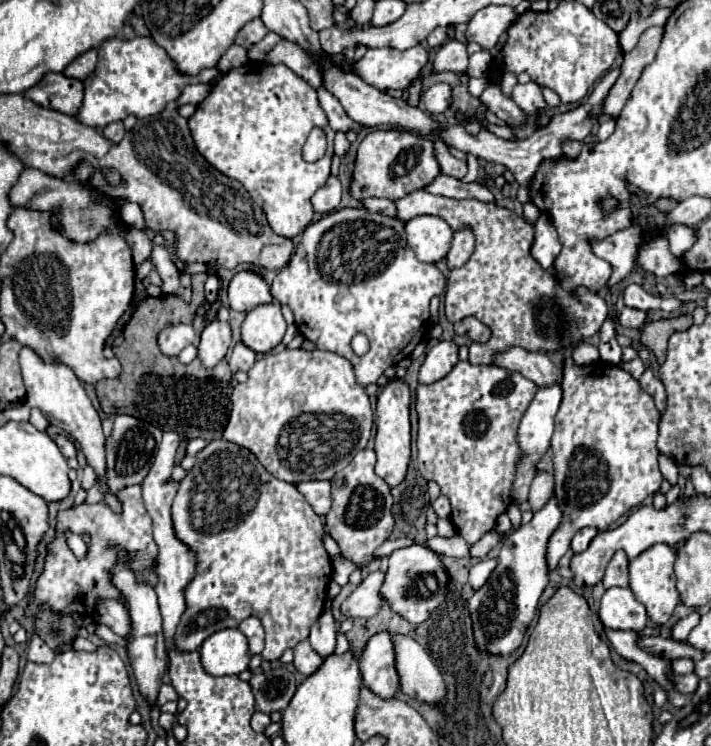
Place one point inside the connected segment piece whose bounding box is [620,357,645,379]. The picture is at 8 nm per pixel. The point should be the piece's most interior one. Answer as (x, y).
(636, 367)

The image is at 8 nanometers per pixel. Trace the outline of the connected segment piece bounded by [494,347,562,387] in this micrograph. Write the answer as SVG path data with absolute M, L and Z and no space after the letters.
M512 347L496 355L494 365L522 373L538 387L550 387L550 383L562 381L562 367L556 367L546 353L528 353L520 347Z

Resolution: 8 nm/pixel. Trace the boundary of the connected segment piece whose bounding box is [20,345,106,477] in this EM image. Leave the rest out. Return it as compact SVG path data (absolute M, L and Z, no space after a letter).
M24 345L20 349L20 367L26 387L26 403L30 407L38 407L50 423L60 427L64 433L68 433L74 443L84 451L88 463L94 467L98 477L104 477L106 461L104 461L104 435L102 435L102 423L98 417L98 411L92 407L84 387L80 385L78 377L70 367L58 361L46 361L42 359L32 347Z

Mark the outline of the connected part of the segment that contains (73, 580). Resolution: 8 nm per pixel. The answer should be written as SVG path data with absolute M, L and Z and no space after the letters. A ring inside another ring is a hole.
M130 485L118 491L116 495L118 501L122 503L120 513L110 511L110 505L106 501L100 501L96 505L80 503L76 507L58 511L56 537L48 545L48 555L44 559L42 573L24 607L24 613L28 617L36 617L40 613L40 607L46 607L46 611L50 611L54 617L60 619L72 615L92 617L100 599L118 599L126 607L126 599L112 583L112 569L118 563L118 549L124 549L128 553L130 557L128 567L134 571L136 581L156 587L158 575L154 571L154 563L158 557L158 545L152 539L152 519L142 501L142 487ZM68 531L76 535L90 535L90 543L84 559L76 559L70 547L66 545Z

